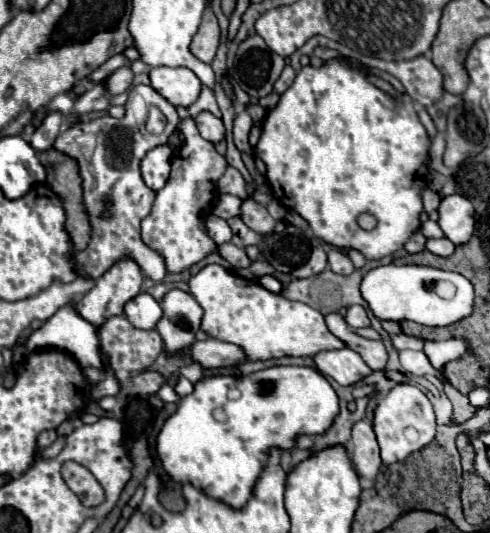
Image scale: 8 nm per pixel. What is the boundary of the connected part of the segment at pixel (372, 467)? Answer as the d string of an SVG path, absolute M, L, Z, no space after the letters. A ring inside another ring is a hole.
M358 421L352 427L352 465L360 479L374 481L380 471L380 449L376 443L376 435L366 421Z

